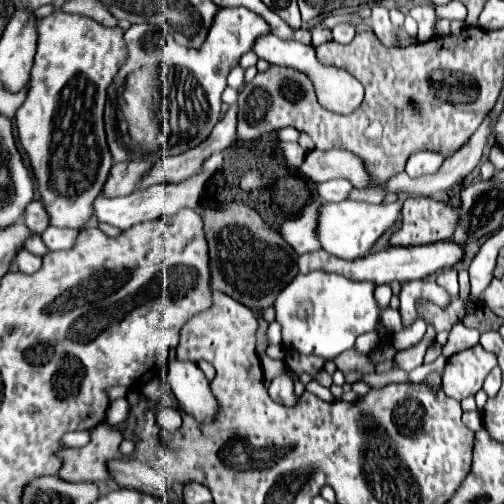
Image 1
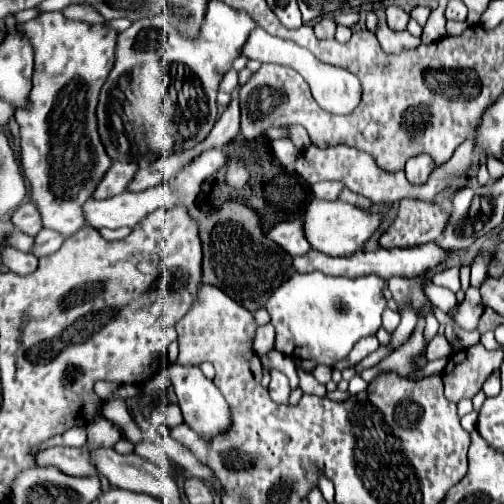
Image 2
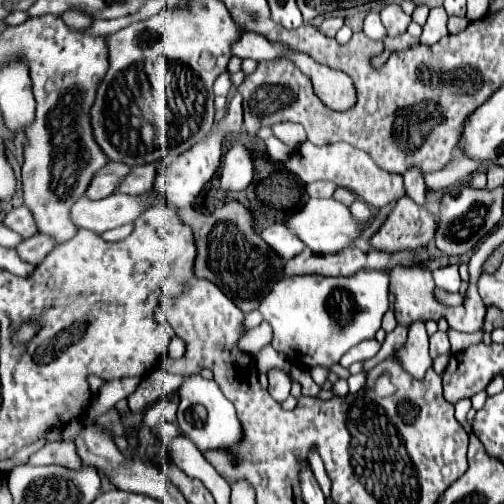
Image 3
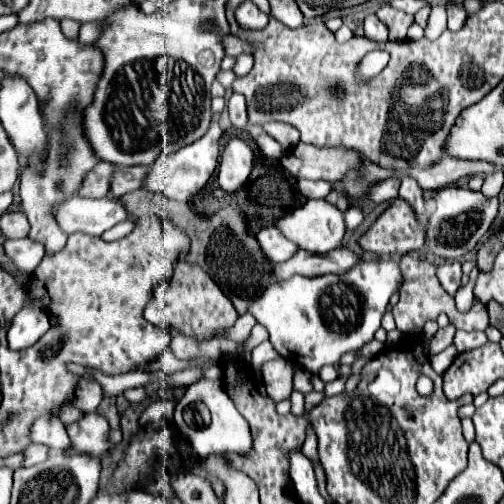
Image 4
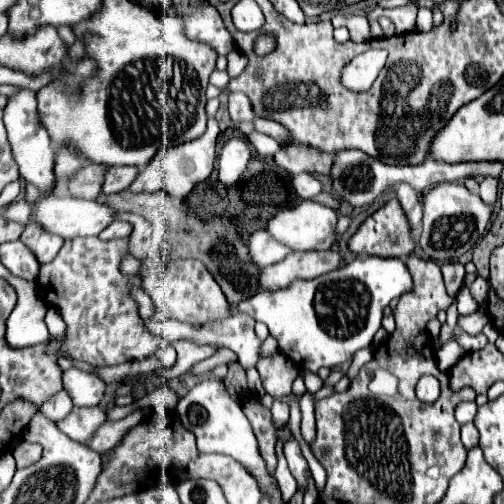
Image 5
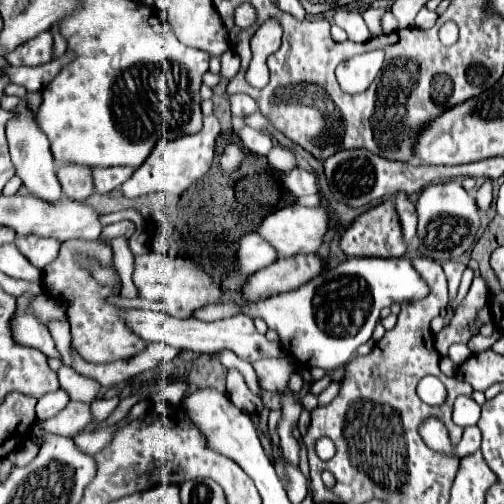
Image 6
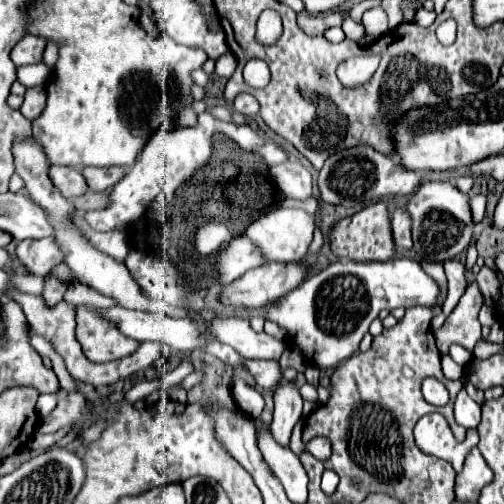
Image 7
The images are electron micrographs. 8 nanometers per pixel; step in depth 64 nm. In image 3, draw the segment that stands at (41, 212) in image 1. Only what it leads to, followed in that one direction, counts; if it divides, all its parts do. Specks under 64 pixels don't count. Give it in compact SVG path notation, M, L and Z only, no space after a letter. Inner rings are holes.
M28 206L12 208L12 210L6 214L4 224L6 224L10 230L18 232L20 236L24 236L24 238L34 236L34 234L38 232L38 228L36 228L36 220L32 218L32 212L30 212Z

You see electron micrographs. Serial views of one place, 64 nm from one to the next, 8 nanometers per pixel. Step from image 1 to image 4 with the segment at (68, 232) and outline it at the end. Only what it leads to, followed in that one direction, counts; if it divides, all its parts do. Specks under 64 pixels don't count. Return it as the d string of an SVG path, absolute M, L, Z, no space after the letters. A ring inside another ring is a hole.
M22 238L22 240L8 240L4 244L4 250L8 252L8 256L12 258L14 264L18 264L18 268L26 270L28 274L32 274L36 270L36 266L42 262L44 258L44 244L38 240L30 240L30 238Z

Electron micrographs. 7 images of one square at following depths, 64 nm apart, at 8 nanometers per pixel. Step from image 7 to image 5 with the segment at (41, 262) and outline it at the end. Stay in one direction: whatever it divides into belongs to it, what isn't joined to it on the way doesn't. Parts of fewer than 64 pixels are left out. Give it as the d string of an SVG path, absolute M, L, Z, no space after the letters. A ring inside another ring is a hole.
M38 222L28 224L24 234L20 236L20 240L24 244L28 244L28 248L32 248L36 252L38 262L50 262L64 244L64 238L60 238L60 236L56 236L52 232L46 232Z

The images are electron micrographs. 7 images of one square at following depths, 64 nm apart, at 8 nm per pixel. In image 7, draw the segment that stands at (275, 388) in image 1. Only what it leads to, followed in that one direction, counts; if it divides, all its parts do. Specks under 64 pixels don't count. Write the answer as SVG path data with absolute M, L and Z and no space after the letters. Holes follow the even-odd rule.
M248 360L246 364L260 388L270 390L282 384L282 368L276 360Z

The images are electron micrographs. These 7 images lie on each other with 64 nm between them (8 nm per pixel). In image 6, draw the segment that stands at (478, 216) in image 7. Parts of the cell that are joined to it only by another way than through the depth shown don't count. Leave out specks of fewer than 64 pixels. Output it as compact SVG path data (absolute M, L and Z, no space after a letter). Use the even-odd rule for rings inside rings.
M486 180L480 186L480 190L476 194L476 200L480 202L480 212L486 212L490 208L490 204L492 204L492 180Z

